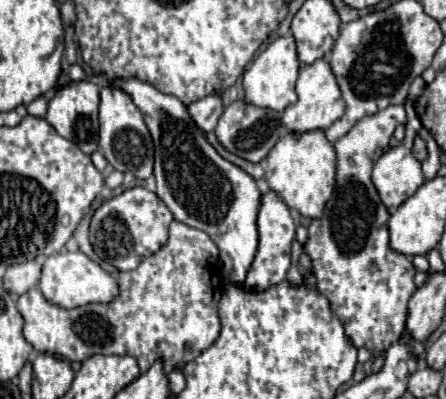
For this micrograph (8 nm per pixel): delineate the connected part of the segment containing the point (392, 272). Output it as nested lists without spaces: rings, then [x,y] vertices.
[[[389,106],[373,116],[361,118],[343,138],[339,138],[335,146],[337,154],[337,178],[333,196],[327,202],[325,214],[321,220],[313,220],[309,226],[309,240],[303,246],[313,262],[313,274],[317,278],[317,290],[329,300],[331,310],[337,314],[337,318],[345,326],[347,338],[357,346],[369,348],[373,354],[385,352],[391,342],[399,340],[405,332],[405,320],[407,320],[407,302],[417,290],[413,284],[415,268],[411,260],[399,252],[393,252],[389,248],[389,232],[387,232],[387,220],[389,210],[381,204],[381,198],[371,182],[371,168],[385,152],[393,130],[397,124],[405,120],[405,108],[403,106]]]

